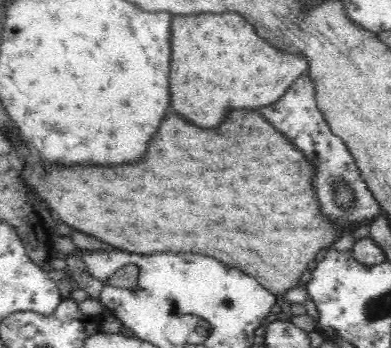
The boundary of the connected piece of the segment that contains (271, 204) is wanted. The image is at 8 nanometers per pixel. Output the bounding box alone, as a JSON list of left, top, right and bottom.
[21,110,343,298]

